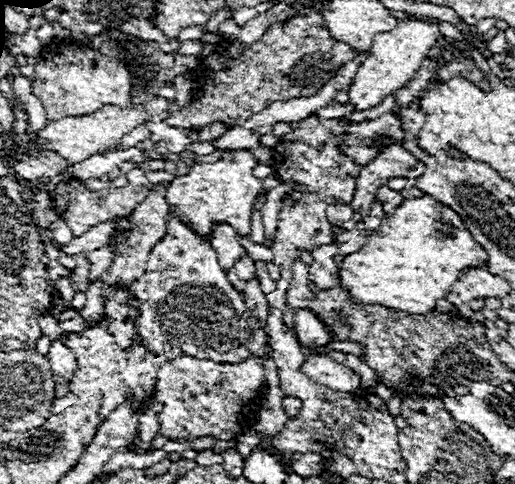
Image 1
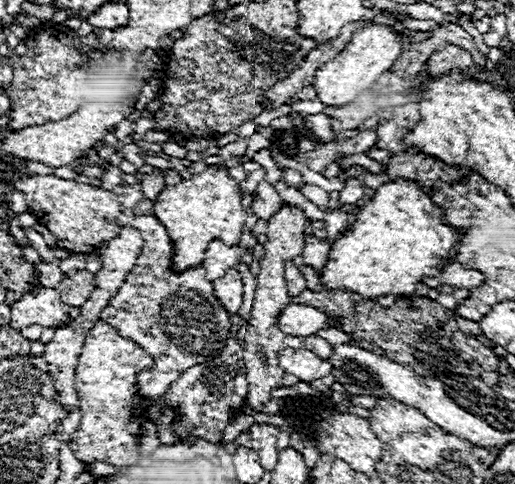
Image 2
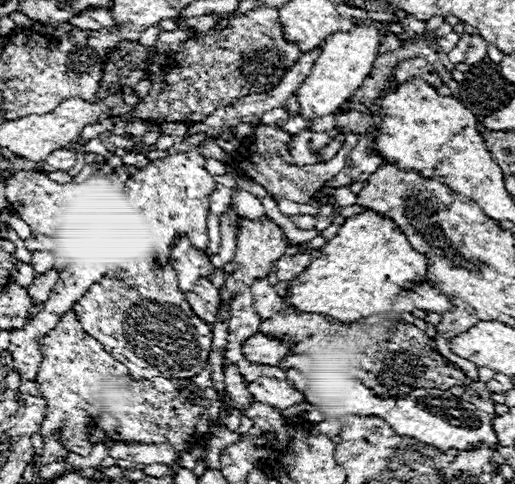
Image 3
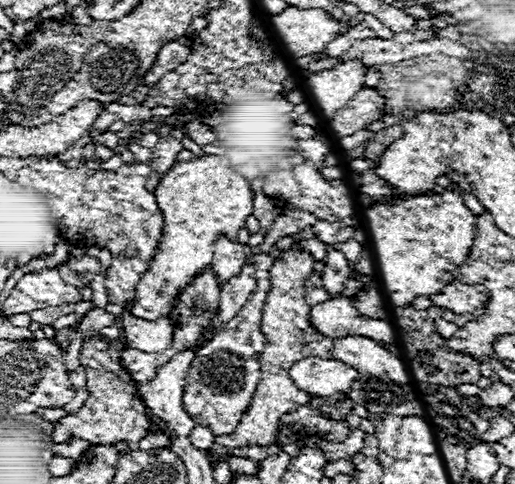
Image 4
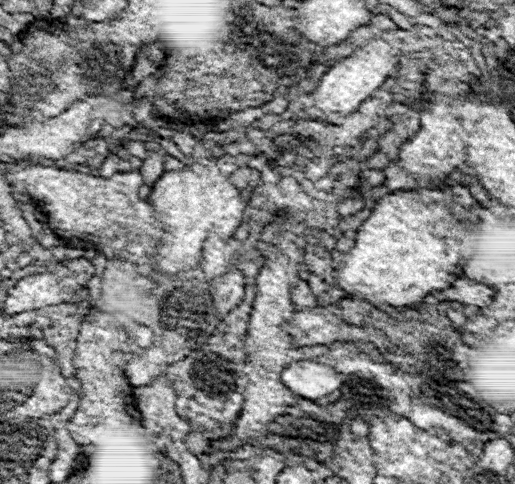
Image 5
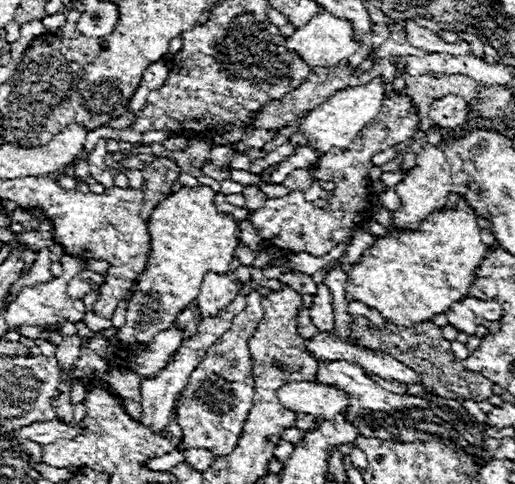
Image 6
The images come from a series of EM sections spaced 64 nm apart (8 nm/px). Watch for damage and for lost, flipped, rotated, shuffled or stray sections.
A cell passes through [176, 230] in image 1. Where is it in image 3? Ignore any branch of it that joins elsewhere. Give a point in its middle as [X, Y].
[146, 326]

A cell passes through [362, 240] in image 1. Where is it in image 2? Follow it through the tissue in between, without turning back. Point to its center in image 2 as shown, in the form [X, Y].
[317, 254]

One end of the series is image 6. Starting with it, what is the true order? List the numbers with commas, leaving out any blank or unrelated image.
6, 4, 5, 2, 3, 1

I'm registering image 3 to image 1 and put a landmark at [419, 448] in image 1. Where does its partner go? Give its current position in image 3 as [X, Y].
[357, 460]

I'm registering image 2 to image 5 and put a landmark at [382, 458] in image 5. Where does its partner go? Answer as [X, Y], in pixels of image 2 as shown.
[387, 445]

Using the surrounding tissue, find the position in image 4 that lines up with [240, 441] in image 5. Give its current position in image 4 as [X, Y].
[245, 438]

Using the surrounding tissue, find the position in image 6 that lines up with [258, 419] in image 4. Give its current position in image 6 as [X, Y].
[250, 441]

